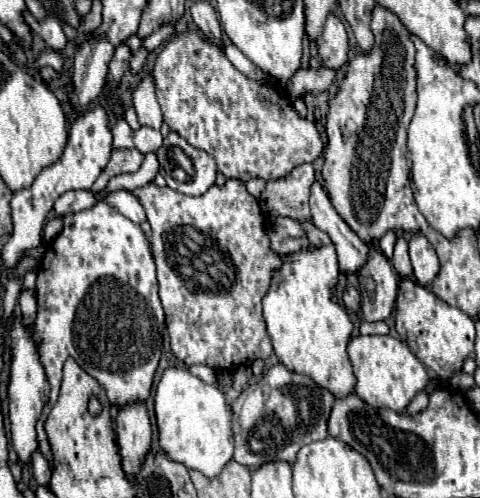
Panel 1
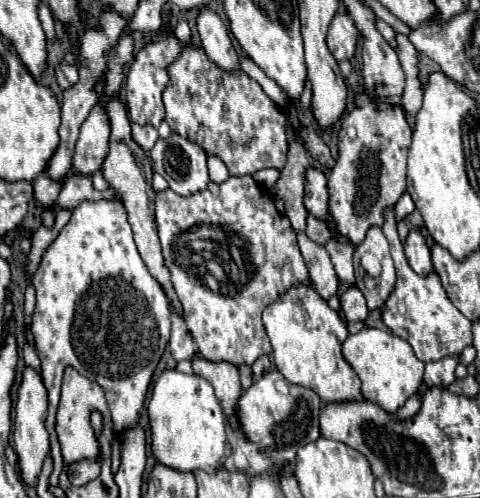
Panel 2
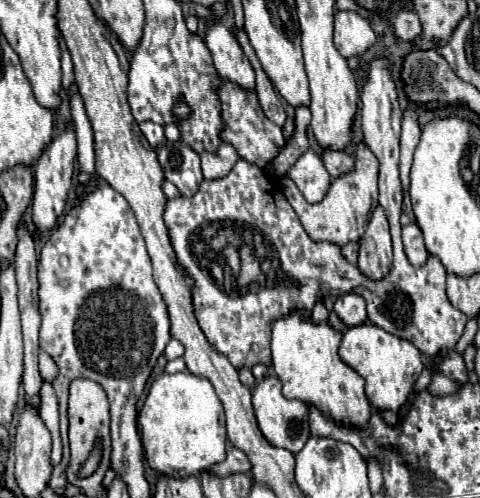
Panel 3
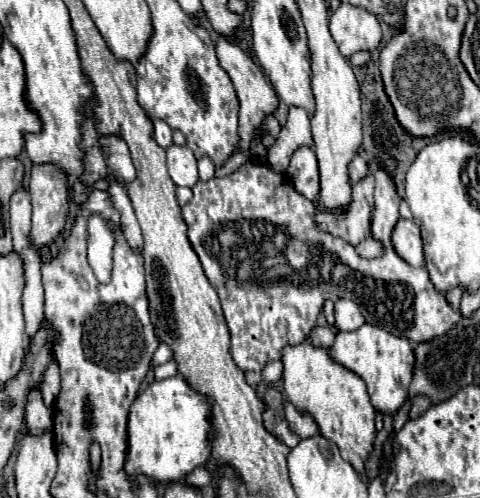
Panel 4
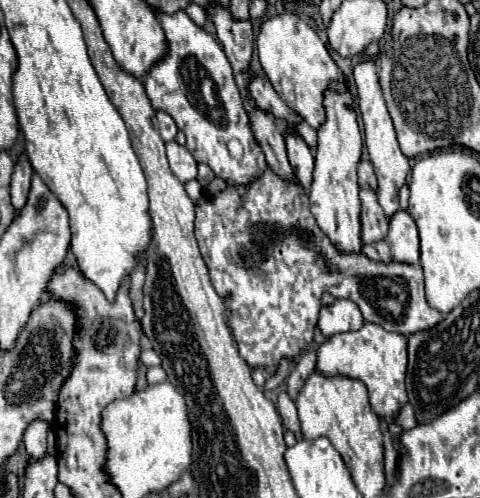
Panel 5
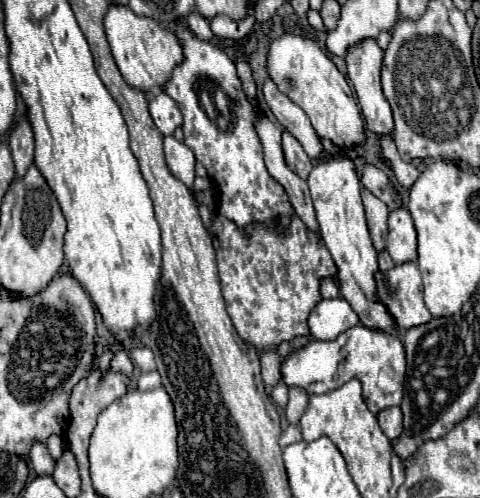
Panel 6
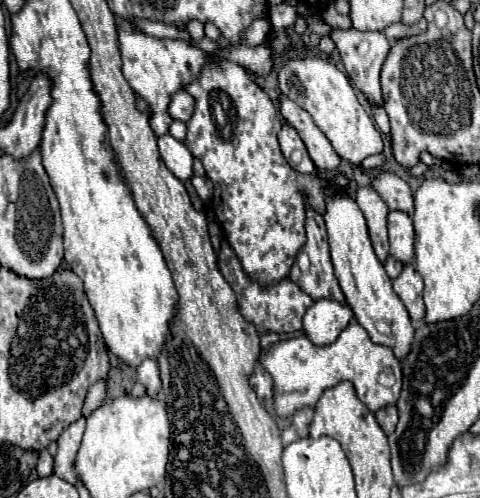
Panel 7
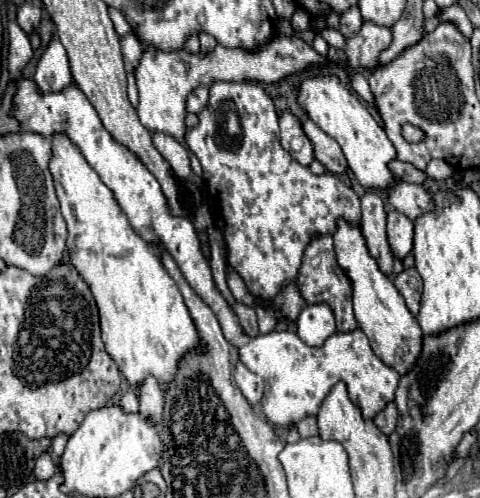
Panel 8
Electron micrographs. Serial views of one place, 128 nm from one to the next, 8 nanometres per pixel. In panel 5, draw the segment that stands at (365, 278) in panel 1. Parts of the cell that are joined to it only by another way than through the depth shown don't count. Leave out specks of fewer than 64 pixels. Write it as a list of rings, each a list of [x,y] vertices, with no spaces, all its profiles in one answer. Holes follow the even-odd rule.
[[[364,60],[354,68],[354,80],[358,86],[358,100],[360,100],[360,112],[362,112],[362,122],[364,122],[364,138],[366,138],[366,146],[376,170],[376,178],[378,178],[378,202],[386,214],[386,218],[392,218],[398,212],[398,190],[404,186],[408,172],[410,172],[410,164],[408,158],[402,154],[396,134],[394,134],[394,126],[390,120],[390,114],[386,110],[384,98],[382,98],[382,90],[378,84],[378,70],[374,60]]]

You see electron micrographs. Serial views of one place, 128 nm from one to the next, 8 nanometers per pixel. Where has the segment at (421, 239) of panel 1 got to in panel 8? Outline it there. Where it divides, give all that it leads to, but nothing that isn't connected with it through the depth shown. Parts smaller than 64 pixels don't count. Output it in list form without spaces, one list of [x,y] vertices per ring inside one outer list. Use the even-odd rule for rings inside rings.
[[[390,210],[388,212],[388,242],[396,258],[404,258],[412,252],[412,238],[414,238],[414,224],[404,214]]]

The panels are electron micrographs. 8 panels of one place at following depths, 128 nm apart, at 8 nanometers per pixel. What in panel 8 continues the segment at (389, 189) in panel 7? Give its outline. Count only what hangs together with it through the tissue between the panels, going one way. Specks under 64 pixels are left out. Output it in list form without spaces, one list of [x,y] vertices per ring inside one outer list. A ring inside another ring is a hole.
[[[398,180],[388,190],[388,202],[402,214],[406,214],[410,220],[416,220],[420,214],[428,212],[432,204],[428,204],[428,192],[420,184],[410,184],[404,180]]]

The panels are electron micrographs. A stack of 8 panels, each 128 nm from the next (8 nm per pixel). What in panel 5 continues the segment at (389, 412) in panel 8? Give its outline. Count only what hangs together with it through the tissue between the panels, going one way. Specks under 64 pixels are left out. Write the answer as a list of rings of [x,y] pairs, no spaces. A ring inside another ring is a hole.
[[[406,404],[404,408],[400,408],[398,424],[400,424],[404,430],[408,430],[408,428],[414,428],[414,426],[416,426],[416,414],[414,414],[412,404]]]

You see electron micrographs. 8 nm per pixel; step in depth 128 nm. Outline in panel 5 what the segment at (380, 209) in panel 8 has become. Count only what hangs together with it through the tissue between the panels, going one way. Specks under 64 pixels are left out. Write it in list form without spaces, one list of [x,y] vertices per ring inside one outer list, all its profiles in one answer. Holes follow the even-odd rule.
[[[360,190],[360,202],[362,202],[362,212],[360,212],[360,222],[362,222],[362,242],[376,242],[382,240],[388,232],[388,220],[376,200],[374,190]]]

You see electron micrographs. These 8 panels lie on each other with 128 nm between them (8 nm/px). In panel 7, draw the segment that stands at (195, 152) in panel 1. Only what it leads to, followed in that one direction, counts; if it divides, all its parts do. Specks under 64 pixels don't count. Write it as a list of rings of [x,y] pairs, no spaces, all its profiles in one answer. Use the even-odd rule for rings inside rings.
[[[164,134],[158,138],[158,148],[160,148],[160,156],[166,164],[166,168],[180,178],[182,182],[192,178],[192,154],[186,148],[184,142],[172,138],[170,134]]]

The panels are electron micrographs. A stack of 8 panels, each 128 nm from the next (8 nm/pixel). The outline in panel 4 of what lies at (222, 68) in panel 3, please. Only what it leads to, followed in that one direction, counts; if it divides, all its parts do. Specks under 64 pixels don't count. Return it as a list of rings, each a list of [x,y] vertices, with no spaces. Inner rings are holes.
[[[218,36],[218,40],[216,40],[216,56],[218,56],[220,66],[230,76],[230,80],[232,80],[232,84],[236,88],[238,100],[240,100],[240,128],[238,128],[240,140],[236,144],[236,152],[248,152],[254,128],[260,126],[264,122],[264,118],[278,108],[278,98],[276,98],[276,92],[272,90],[272,86],[268,86],[262,68],[256,66],[254,60],[238,44],[228,40],[226,36]]]

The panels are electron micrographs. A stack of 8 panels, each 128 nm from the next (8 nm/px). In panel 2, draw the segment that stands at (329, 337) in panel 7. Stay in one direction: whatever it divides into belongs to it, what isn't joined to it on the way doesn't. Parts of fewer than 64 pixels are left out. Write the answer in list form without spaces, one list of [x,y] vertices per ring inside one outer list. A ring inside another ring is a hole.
[[[350,286],[350,288],[340,296],[340,306],[342,306],[342,312],[344,312],[344,316],[346,316],[348,322],[366,320],[366,316],[368,316],[366,300],[364,300],[362,292],[360,292],[356,286]]]

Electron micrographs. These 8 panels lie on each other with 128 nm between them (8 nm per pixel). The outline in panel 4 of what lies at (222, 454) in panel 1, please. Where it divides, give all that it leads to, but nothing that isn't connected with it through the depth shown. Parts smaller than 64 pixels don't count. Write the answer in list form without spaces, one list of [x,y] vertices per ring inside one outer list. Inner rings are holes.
[[[182,376],[152,382],[128,414],[128,474],[144,474],[156,482],[180,482],[210,458],[212,398],[194,392]]]

